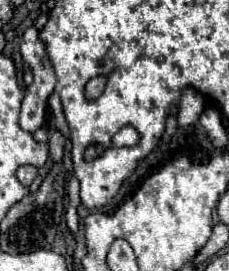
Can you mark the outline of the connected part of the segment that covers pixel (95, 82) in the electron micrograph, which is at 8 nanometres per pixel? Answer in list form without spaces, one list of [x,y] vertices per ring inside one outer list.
[[[104,75],[97,76],[96,78],[91,79],[85,87],[86,98],[88,100],[94,100],[98,98],[102,94],[106,82],[107,77]]]

